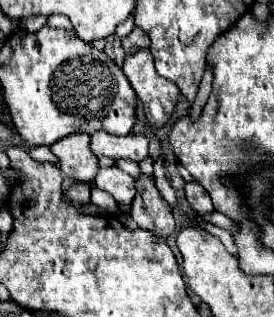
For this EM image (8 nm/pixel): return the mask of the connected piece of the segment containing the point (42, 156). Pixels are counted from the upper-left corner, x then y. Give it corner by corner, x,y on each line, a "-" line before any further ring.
42,146
42,148
32,148
30,150
30,156
32,158
36,158
38,162
50,162
53,164
57,164
57,157
52,154
52,150
50,148
46,148
46,146

